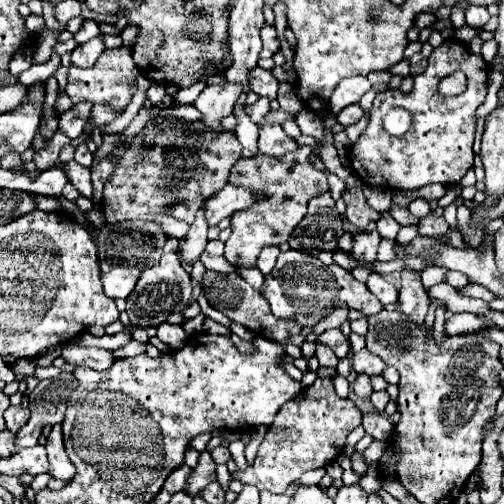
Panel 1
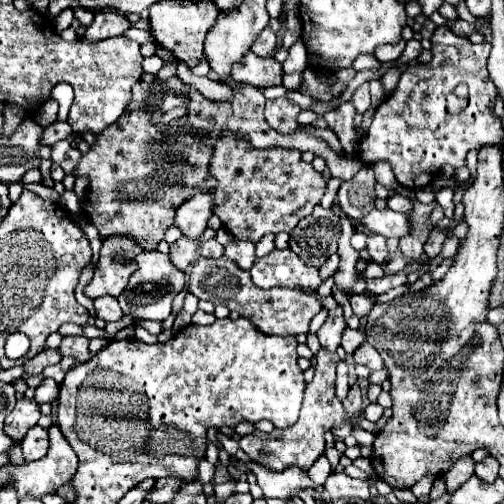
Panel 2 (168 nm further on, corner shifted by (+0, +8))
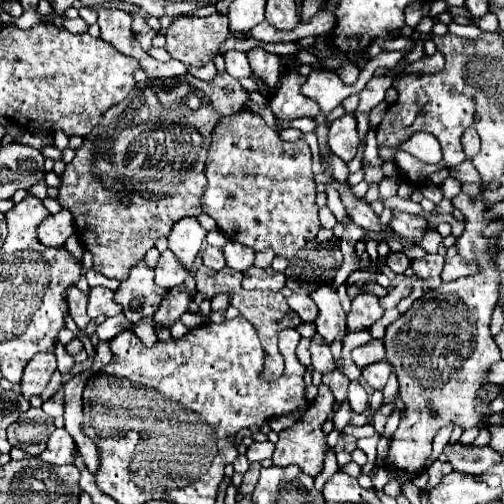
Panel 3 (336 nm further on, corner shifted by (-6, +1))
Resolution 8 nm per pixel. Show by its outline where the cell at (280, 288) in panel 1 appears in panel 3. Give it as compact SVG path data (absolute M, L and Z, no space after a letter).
M251 267L243 273L243 287L259 289L259 291L281 291L287 283L287 275L281 271L273 271L271 267L259 269Z

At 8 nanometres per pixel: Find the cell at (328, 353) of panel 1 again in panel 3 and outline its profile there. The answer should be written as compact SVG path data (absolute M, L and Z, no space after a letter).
M331 283L321 285L317 291L311 293L313 301L319 307L317 317L317 331L325 339L325 343L343 341L347 335L347 315L339 303L337 291L331 287Z

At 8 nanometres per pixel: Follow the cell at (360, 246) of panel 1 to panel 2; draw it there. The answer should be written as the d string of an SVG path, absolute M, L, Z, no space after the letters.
M369 234L367 250L369 250L369 254L373 256L373 260L375 260L377 264L385 264L385 262L389 262L389 248L387 248L383 236Z

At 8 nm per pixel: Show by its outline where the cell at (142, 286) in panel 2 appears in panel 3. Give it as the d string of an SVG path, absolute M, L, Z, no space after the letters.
M141 259L117 289L115 301L123 305L127 319L131 323L137 323L143 317L151 317L159 309L167 293L169 289L155 283L155 269L149 267L145 259Z

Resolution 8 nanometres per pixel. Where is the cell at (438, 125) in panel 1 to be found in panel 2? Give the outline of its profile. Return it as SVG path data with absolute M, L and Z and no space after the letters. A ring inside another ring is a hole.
M437 26L433 36L433 60L429 64L419 64L419 66L409 66L395 88L395 92L375 110L373 124L367 132L367 136L359 144L359 158L365 164L375 164L379 160L387 160L393 166L395 178L401 186L405 188L423 188L427 186L437 172L449 164L449 166L463 166L465 156L471 148L483 148L483 146L501 146L503 140L503 128L501 120L495 116L493 106L497 98L497 88L493 88L493 82L487 74L487 64L485 60L489 58L489 42L473 44L469 38L461 38L453 34L447 26ZM465 82L469 86L469 96L467 98L457 98L453 94L455 86Z

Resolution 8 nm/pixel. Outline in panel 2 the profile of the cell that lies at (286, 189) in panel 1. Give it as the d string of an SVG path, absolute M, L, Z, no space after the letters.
M227 128L213 148L209 174L217 180L217 186L211 190L213 214L219 216L223 228L237 240L249 240L253 244L265 234L289 234L299 220L313 212L327 184L309 162L301 160L301 152L283 148L257 150L249 140L239 138Z

